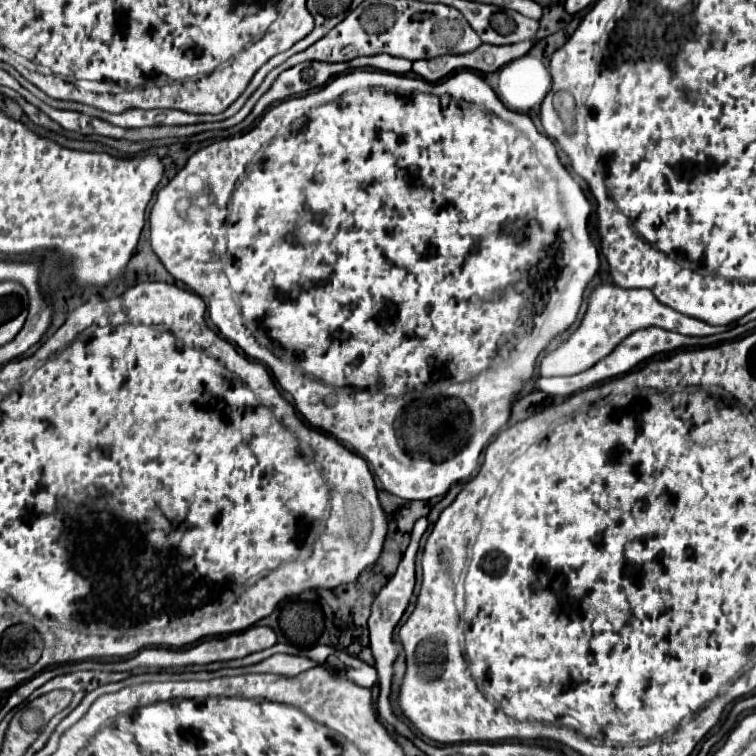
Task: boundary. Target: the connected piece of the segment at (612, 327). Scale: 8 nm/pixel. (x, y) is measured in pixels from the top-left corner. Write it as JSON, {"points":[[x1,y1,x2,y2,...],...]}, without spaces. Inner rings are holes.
{"points":[[600,284,596,286,590,296,588,296,588,310,580,322,580,326,560,340,556,348,546,350,538,364,538,376,570,376,588,370,594,366,600,358,608,356,610,350,624,340,630,332,646,326,658,326,664,330,672,330,678,334,686,336,710,336,716,332,724,332,728,328,733,328,736,324,730,326,710,326,706,322,698,322,696,318,686,318,684,314,678,314,676,310,670,310,668,306,662,306,650,290,626,290,618,288,614,284]]}

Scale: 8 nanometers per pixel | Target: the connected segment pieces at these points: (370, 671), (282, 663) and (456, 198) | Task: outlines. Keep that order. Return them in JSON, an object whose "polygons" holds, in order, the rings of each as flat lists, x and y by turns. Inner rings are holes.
{"polygons":[[[352,658,352,680,362,688,370,688,376,682,374,666,368,666,362,660]],[[274,654,258,664,240,668,238,672,246,674,246,672,272,672,272,674,282,674,282,676,296,676,308,668,316,666,312,660,304,658,304,656,290,656,290,654]],[[354,69,354,70,353,70,353,71,352,71,352,72,348,72,348,74,340,74,340,76,336,76,336,78,334,78,334,80,332,80,332,82,328,82,328,84,326,84,326,86,322,86,322,88,320,88,320,90,316,90,316,92,312,92,312,94,310,94,310,92,308,92,308,94,304,94,304,96,300,96,300,98,290,98,290,100,284,100,284,102,280,102,280,104,278,104,278,106,272,106,272,108,270,108,270,110,268,110,268,112,266,112,266,114,264,114,264,116,262,116,262,120,260,120,260,122,258,122,258,126,256,126,256,128,252,128,252,130,250,130,250,132,246,132,246,134,240,134,240,136,232,136,232,138,224,138,224,140,218,140,218,142,212,142,212,144,210,144,210,146,206,146,206,148,202,148,202,150,198,150,198,152,196,152,196,154,192,154,192,156,190,156,190,158,188,158,188,162,186,162,186,166,184,166,184,168,182,168,182,170,180,170,180,172,178,172,178,174,176,174,176,176,174,176,174,178,172,178,172,180,170,180,170,182,168,182,168,184,166,184,166,186,164,186,164,188,162,188,162,190,160,190,160,192,158,192,158,194,156,194,156,202,154,202,154,206,152,206,152,210,150,210,150,240,152,240,152,250,154,250,154,252,156,252,156,256,158,256,158,258,160,258,160,262,162,262,162,264,164,264,164,268,166,268,166,270,168,270,168,272,170,272,170,274,172,274,172,276,174,276,174,278,176,278,176,280,180,280,180,282,184,282,184,284,188,284,188,286,190,286,190,288,192,288,192,290,194,290,194,292,196,292,196,294,198,294,198,296,200,296,200,298,202,298,202,300,204,300,204,298,206,298,206,300,208,300,208,316,210,316,210,320,212,320,212,322,214,322,214,326,216,326,216,328,218,328,218,332,220,332,220,334,222,334,222,336,224,336,224,338,226,338,226,340,228,340,228,342,232,342,232,344,236,344,236,346,240,346,240,348,242,348,242,350,244,350,244,354,246,354,246,356,250,356,250,358,254,358,254,360,258,360,258,362,262,362,262,364,266,364,266,366,268,366,268,368,270,368,270,370,272,370,272,374,274,374,274,378,276,378,276,380,278,380,278,384,280,384,280,386,282,386,282,390,286,390,286,392,288,392,288,394,292,394,292,398,294,398,294,402,296,402,296,408,298,408,298,410,300,410,300,414,302,414,302,416,304,416,304,418,306,418,306,420,308,420,308,422,310,422,310,424,312,424,312,426,314,426,314,428,320,428,320,430,324,430,324,432,326,432,326,433,328,433,328,434,332,434,332,436,336,436,336,438,338,438,338,442,342,442,342,444,346,444,346,446,350,446,350,448,354,448,354,452,356,452,356,454,360,454,360,456,362,456,362,458,364,458,364,460,366,460,366,462,368,462,368,466,370,466,370,470,372,470,372,472,374,472,374,474,376,474,376,476,378,476,378,480,380,480,380,482,382,482,382,486,384,486,384,488,386,488,386,490,388,490,388,492,392,492,392,494,396,494,396,496,400,496,400,498,406,498,406,500,430,500,430,498,436,498,436,496,442,496,442,494,446,494,446,492,448,492,448,488,450,488,450,486,452,486,452,484,454,484,454,482,458,482,458,480,464,480,464,478,470,478,470,474,472,474,472,472,474,472,474,470,476,470,476,466,478,466,478,456,480,456,480,450,482,450,482,448,484,448,484,446,486,446,486,444,488,444,488,440,490,440,490,438,492,438,492,436,494,436,494,434,496,434,496,432,498,432,498,431,499,431,499,430,501,430,501,429,502,429,502,426,504,426,504,424,506,424,506,422,508,422,508,418,510,418,510,408,512,408,512,396,514,396,514,394,516,394,516,392,520,392,520,390,522,390,522,386,524,386,524,384,528,384,528,382,530,382,530,380,532,380,532,376,534,376,534,360,536,360,536,358,538,358,538,354,540,354,540,352,542,352,542,350,544,350,544,348,546,348,546,346,548,346,548,342,550,342,550,340,552,340,552,338,554,338,554,336,558,336,558,334,560,334,560,332,564,332,564,330,566,330,566,328,568,328,568,326,570,326,570,324,572,324,572,322,574,322,574,320,576,320,576,314,578,314,578,308,580,308,580,302,582,302,582,294,584,294,584,288,586,288,586,284,588,284,588,282,590,282,590,278,592,278,592,276,594,276,594,274,596,274,596,273,597,273,597,271,598,271,598,270,599,270,599,266,600,266,600,261,599,261,599,251,598,251,598,248,596,248,596,244,594,244,594,242,592,242,592,238,591,238,591,236,590,236,590,232,588,232,588,219,589,219,589,216,590,216,590,214,591,214,591,212,592,212,592,209,591,209,591,206,590,206,590,204,588,204,588,200,586,200,586,196,584,196,584,192,582,192,582,188,580,188,580,184,578,184,578,182,576,182,576,180,574,180,574,178,572,178,572,176,570,176,570,174,568,174,568,170,566,170,566,168,564,168,564,166,562,166,562,162,560,162,560,160,558,160,558,154,556,154,556,146,554,146,554,142,552,142,552,140,550,140,550,138,546,138,546,136,544,136,544,134,540,134,540,132,538,132,538,130,536,130,536,126,534,126,534,124,532,124,532,120,530,120,530,118,528,118,528,116,526,116,526,114,520,114,520,112,512,112,512,110,508,110,508,108,504,108,504,104,502,104,502,102,500,102,500,100,498,100,498,96,496,96,496,94,494,94,494,90,492,90,492,88,490,88,490,86,488,86,488,83,487,83,487,82,486,82,486,81,485,81,485,80,484,80,484,79,483,79,483,78,481,78,481,76,480,76,480,75,478,75,478,74,477,74,477,73,475,73,475,72,473,72,473,71,471,71,471,70,466,70,466,69,464,69,464,70,459,70,459,72,456,72,456,73,454,73,454,74,453,74,453,75,451,75,451,76,450,76,450,78,446,78,446,79,444,79,444,80,443,80,443,82,433,82,433,83,432,83,432,82,424,82,424,80,422,80,422,78,420,78,420,77,410,77,410,76,409,76,409,77,408,77,408,76,407,76,407,75,404,75,404,74,392,74,392,73,390,73,390,72,384,72,384,71,380,71,380,70,374,70,374,69,372,69,372,70,363,70,363,69],[502,272,508,272,508,280,506,280,506,284,502,284,502,282,504,282,504,280,502,280],[528,294,530,294,530,300,532,300,532,302,538,302,538,306,544,306,544,304,546,304,546,300,548,300,548,296,550,296,550,299,549,299,549,300,548,300,548,302,547,302,547,304,546,304,546,308,544,308,544,312,542,312,542,313,541,313,541,314,538,314,538,315,537,315,537,316,534,316,534,318,533,318,533,325,532,325,532,324,530,324,530,318,528,318,528,322,522,322,522,324,524,324,524,330,522,330,522,332,520,332,520,328,516,328,516,322,518,322,518,318,520,318,520,316,522,316,522,314,524,314,524,310,526,310,526,296,528,296],[514,328,516,328,516,330,518,330,518,332,516,332,516,338,514,338,514,342,518,342,518,344,520,344,520,338,522,338,522,344,524,344,524,346,518,346,518,348,516,348,516,354,510,354,510,346,508,346,508,348,506,348,506,352,508,352,508,354,506,354,506,356,504,356,504,354,502,354,502,356,500,356,500,362,502,362,502,360,506,360,506,362,502,362,502,366,494,366,494,370,486,370,486,374,480,374,480,376,478,376,478,378,474,378,474,376,476,376,476,374,478,374,478,372,480,372,480,370,484,370,484,368,488,368,488,366,492,366,492,364,494,364,494,358,496,358,496,352,500,352,500,350,502,350,502,348,498,348,498,342,500,342,500,338,502,338,502,336,504,336,504,334,512,334,512,332,514,332],[436,382,438,382,438,386,449,386,449,385,451,385,451,384,452,384,452,383,456,383,456,384,454,384,454,386,450,386,450,388,448,388,448,396,452,396,452,398,458,398,458,408,456,408,456,410,452,410,452,414,458,414,458,416,456,416,456,418,454,418,454,416,452,416,452,418,448,418,448,420,450,420,450,422,448,422,448,424,456,424,456,428,462,428,462,436,460,436,460,434,458,434,458,432,456,432,456,448,458,448,458,450,456,450,456,454,454,454,454,458,450,458,450,460,444,460,444,462,440,462,440,464,434,464,434,462,428,462,428,460,420,460,420,458,410,458,410,456,408,456,408,454,406,454,406,452,404,452,404,450,402,450,402,448,400,448,400,446,398,446,398,440,396,440,396,434,394,434,394,420,396,420,396,414,398,414,398,410,400,410,400,408,402,408,402,406,404,406,404,400,402,400,402,398,390,398,390,394,392,394,392,396,400,396,400,394,404,394,404,392,408,392,408,390,422,390,422,388,426,388,426,386,428,386,428,384,430,384,430,386,432,386,432,384,436,384]]]}

